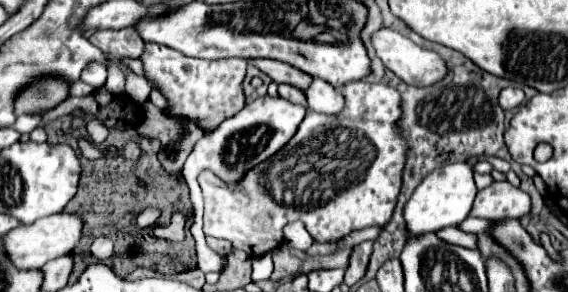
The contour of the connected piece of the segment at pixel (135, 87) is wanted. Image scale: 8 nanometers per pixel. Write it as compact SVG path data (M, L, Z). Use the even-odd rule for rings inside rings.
M122 70L122 74L126 76L126 92L128 92L128 96L134 102L144 104L148 94L150 94L150 90L152 90L148 80L144 76L140 76L140 74L126 74L126 70Z

